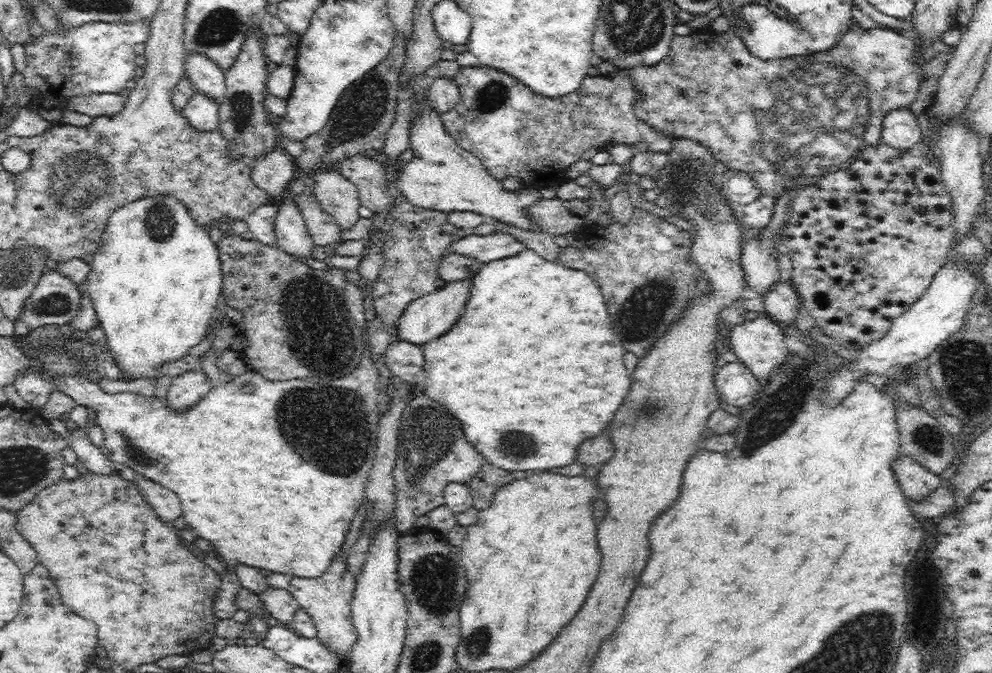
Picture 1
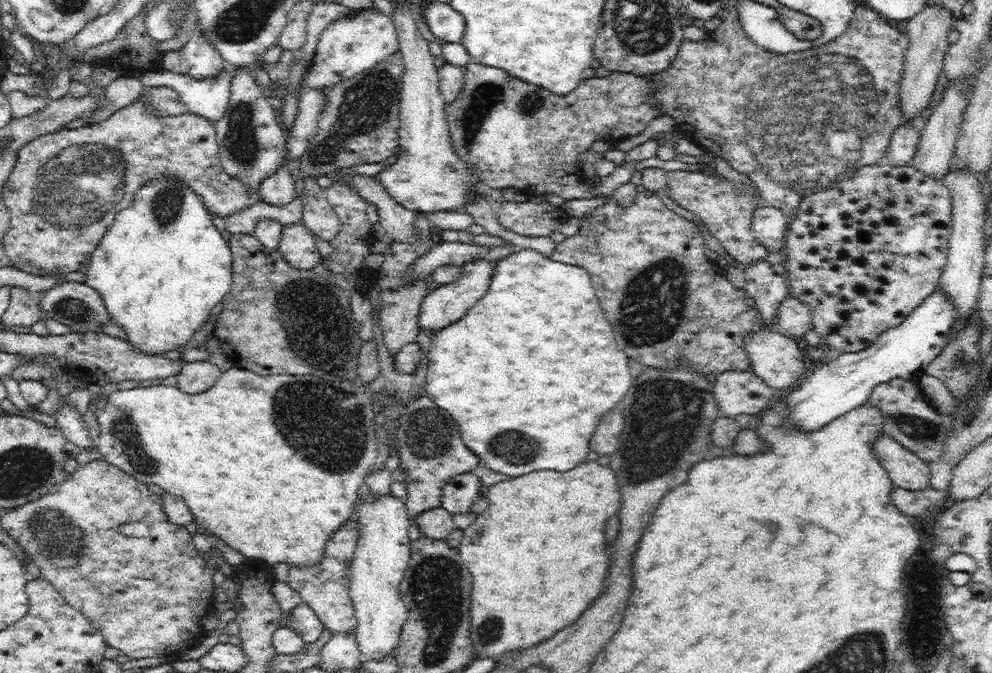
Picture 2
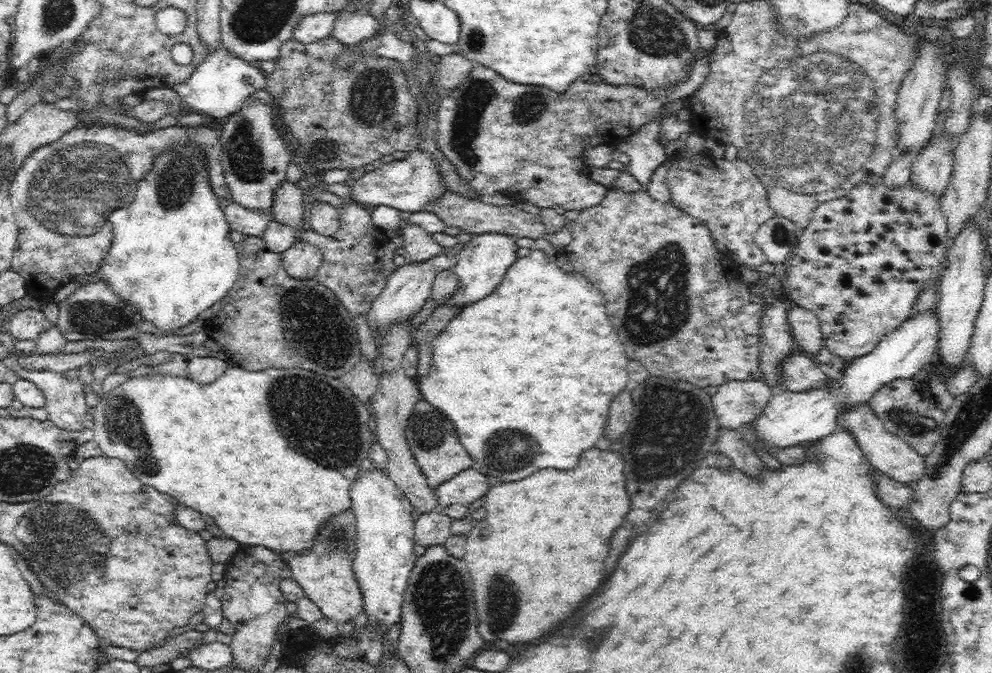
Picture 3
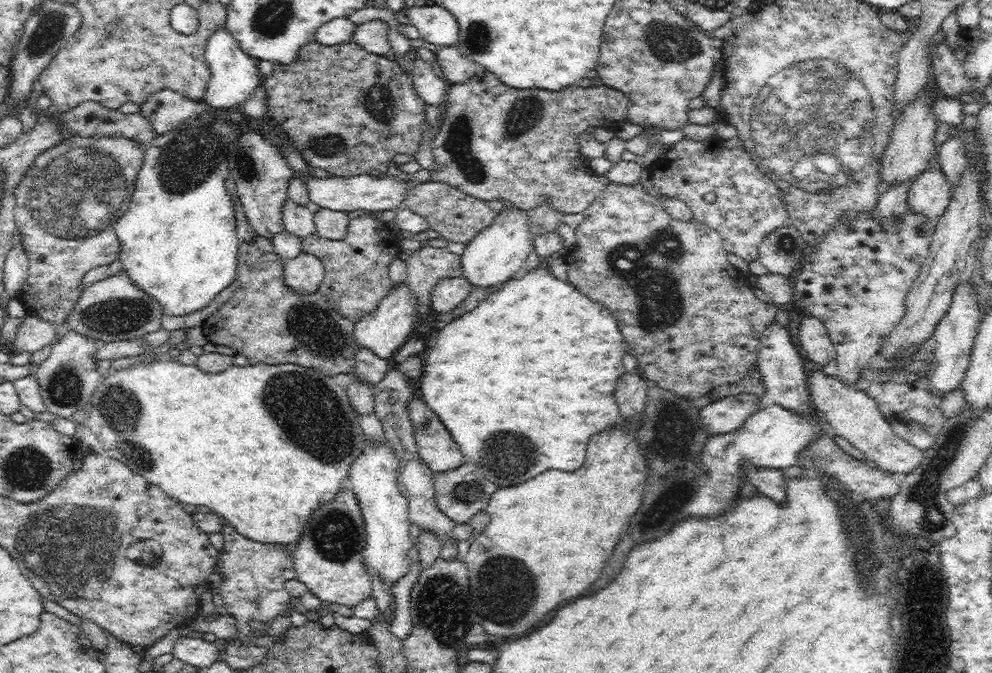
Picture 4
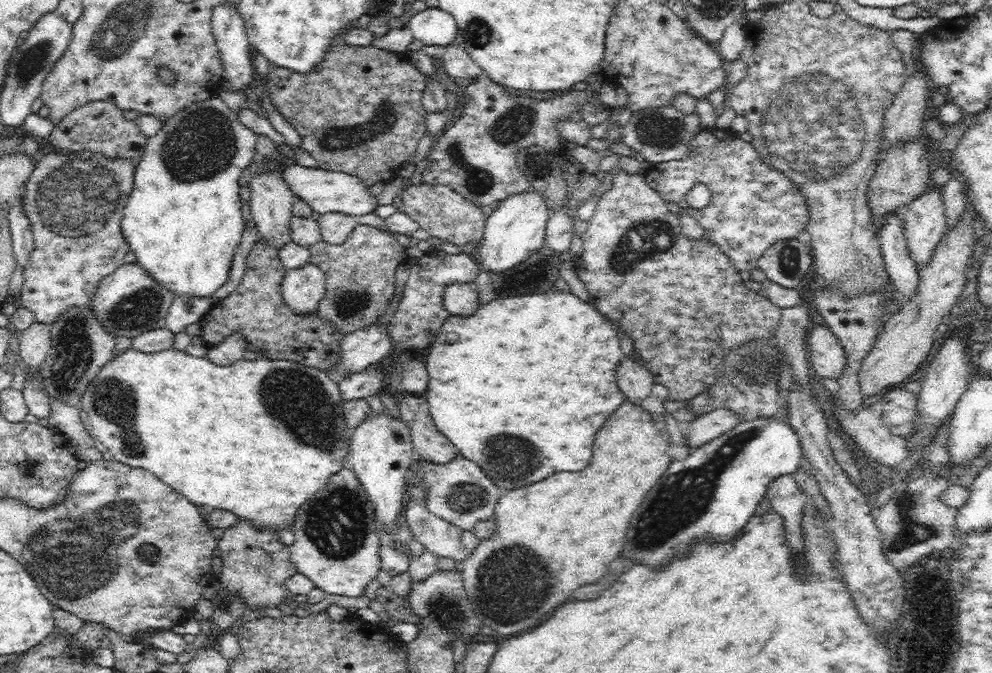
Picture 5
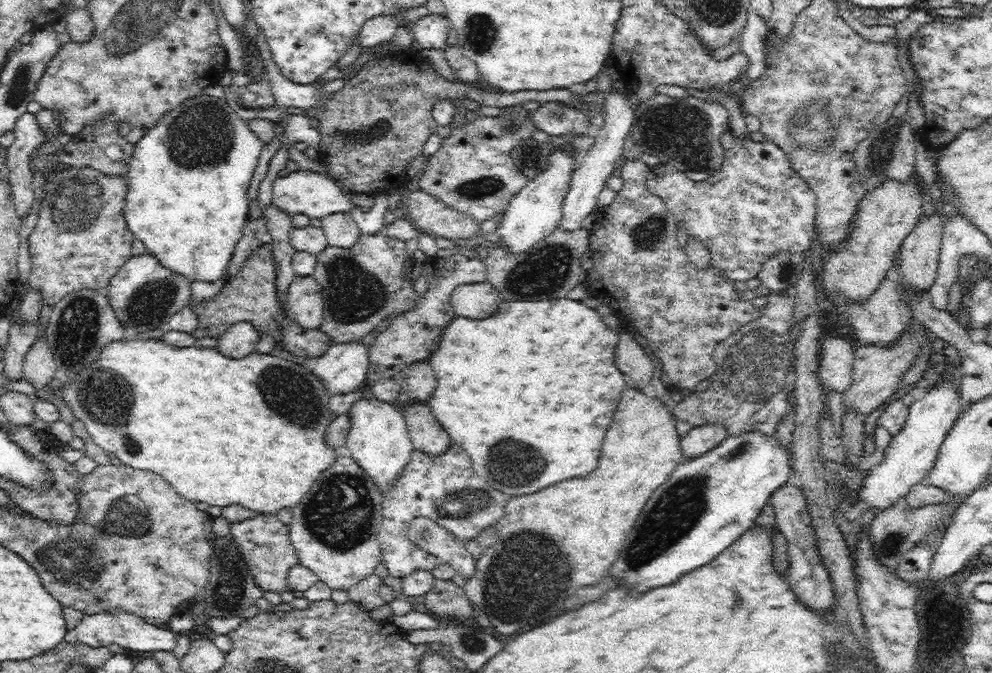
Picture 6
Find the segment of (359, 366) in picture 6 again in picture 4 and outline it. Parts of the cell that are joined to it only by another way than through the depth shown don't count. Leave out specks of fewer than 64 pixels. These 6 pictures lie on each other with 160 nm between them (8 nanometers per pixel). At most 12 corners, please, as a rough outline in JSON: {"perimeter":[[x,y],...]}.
{"perimeter":[[393,287],[355,323],[354,338],[388,359],[413,336],[417,300]]}

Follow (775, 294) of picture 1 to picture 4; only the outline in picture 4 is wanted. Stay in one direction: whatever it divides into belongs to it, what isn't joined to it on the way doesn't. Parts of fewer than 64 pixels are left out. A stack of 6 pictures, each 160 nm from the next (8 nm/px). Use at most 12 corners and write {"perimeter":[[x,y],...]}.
{"perimeter":[[804,317],[794,334],[810,360],[836,360],[832,339],[819,318]]}

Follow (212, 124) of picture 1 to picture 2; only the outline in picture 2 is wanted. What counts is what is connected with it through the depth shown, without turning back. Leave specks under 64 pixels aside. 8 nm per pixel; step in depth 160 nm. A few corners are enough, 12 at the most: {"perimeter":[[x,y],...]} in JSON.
{"perimeter":[[236,68],[194,79],[162,70],[140,72],[147,87],[169,86],[195,118],[216,122],[230,100]]}

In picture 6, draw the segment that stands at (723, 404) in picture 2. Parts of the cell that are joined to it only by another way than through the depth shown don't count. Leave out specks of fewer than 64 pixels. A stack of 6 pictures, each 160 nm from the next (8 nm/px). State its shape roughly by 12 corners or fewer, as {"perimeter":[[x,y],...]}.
{"perimeter":[[723,424],[694,426],[680,439],[685,459],[716,448],[727,437]]}

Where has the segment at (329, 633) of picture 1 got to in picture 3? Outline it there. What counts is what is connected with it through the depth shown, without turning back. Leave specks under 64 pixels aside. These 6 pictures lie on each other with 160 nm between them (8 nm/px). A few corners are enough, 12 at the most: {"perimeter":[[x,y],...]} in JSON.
{"perimeter":[[328,518],[287,562],[292,579],[336,623],[364,608],[352,571],[356,519]]}

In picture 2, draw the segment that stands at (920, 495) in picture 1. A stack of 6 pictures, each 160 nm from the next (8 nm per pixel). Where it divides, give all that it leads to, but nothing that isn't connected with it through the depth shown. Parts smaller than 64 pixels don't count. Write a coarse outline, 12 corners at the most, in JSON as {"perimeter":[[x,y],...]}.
{"perimeter":[[888,433],[875,453],[894,487],[929,486],[929,464]]}

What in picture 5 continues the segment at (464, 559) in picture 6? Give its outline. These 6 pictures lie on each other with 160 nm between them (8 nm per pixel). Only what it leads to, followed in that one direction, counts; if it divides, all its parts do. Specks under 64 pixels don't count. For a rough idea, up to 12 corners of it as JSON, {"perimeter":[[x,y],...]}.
{"perimeter":[[424,489],[410,490],[405,520],[432,554],[468,557],[462,529],[427,509]]}

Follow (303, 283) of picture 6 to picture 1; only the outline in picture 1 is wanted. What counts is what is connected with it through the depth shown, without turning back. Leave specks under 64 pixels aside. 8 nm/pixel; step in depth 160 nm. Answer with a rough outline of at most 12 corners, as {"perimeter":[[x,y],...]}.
{"perimeter":[[293,198],[278,207],[276,246],[311,256],[314,241]]}

